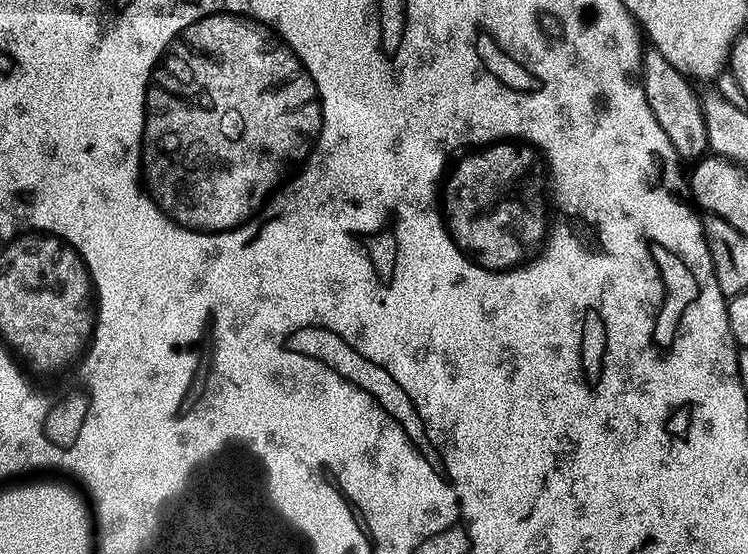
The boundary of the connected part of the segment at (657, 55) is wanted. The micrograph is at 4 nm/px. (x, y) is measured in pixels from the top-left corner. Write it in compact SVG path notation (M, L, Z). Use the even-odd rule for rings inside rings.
M651 46L644 49L640 78L644 81L646 102L650 102L650 110L654 118L658 118L658 126L662 126L666 138L670 138L681 161L699 161L709 151L709 147L706 138L706 122L700 105L701 97L698 92L696 96L695 90L692 89L693 81L674 66L670 66L670 62L662 58L660 51Z

